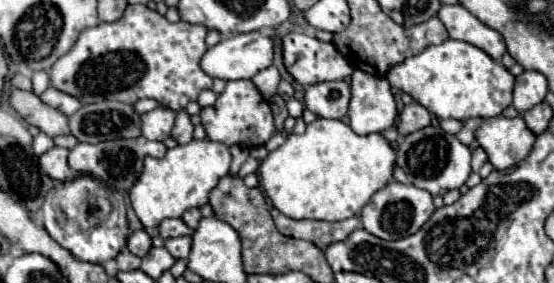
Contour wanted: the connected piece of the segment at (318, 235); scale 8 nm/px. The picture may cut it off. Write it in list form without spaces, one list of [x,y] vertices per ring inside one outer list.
[[[275,207],[271,209],[271,217],[279,229],[279,233],[287,235],[287,237],[295,237],[295,239],[305,239],[313,245],[317,245],[319,249],[329,247],[335,241],[343,241],[351,231],[355,231],[361,221],[359,217],[351,217],[351,219],[343,219],[343,221],[295,221],[285,217],[281,211],[277,211]]]

